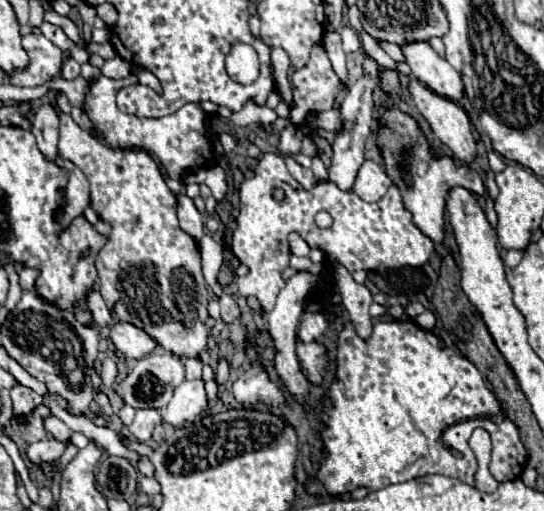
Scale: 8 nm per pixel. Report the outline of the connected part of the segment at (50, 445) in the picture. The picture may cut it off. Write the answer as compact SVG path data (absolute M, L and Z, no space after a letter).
M44 439L44 441L36 441L36 443L30 443L28 449L26 449L26 457L30 463L34 465L40 465L40 463L54 463L60 459L60 455L64 453L66 445L56 441L56 439Z

